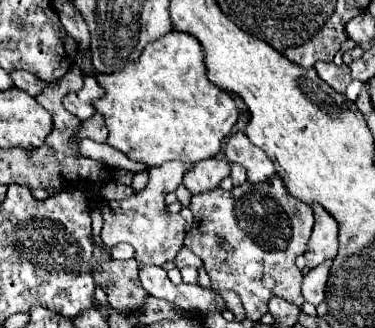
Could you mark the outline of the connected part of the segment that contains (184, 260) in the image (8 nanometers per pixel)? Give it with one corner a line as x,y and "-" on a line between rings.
185,246
179,250
179,254
175,256
175,260
173,260
173,262
175,262
175,266
177,266
177,268
185,268
185,266
201,268
201,266
203,266
201,258
197,258
197,256
195,256
189,248
185,248

